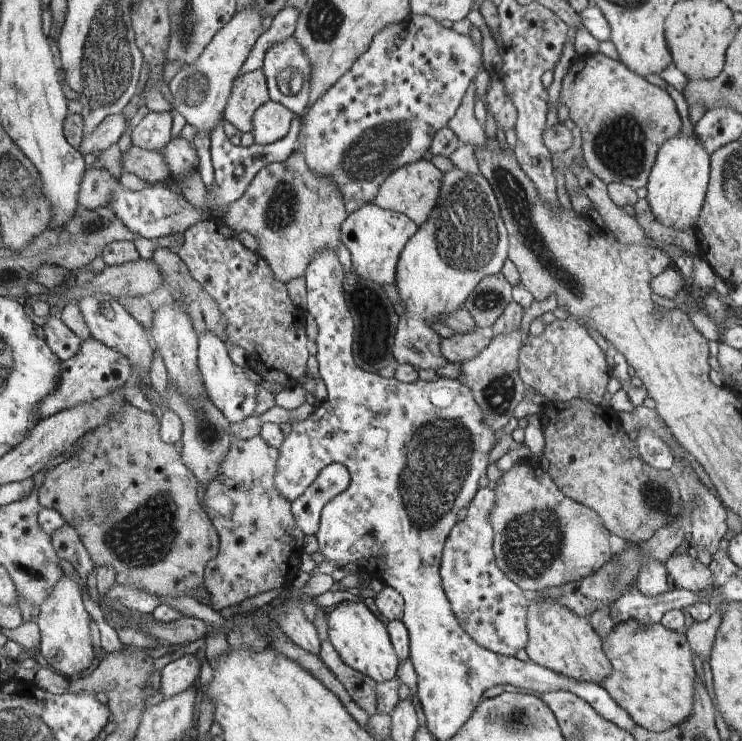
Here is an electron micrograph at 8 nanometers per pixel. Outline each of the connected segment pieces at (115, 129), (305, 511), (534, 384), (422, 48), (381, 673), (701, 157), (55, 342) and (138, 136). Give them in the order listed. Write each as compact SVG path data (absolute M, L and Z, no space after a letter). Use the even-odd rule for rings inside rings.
M123 113L108 116L97 131L84 135L78 148L82 155L104 151L117 144L129 128L129 120Z
M332 463L330 466L324 468L318 475L318 478L294 500L293 515L301 526L302 532L314 535L318 532L322 508L324 508L334 496L342 494L342 492L348 488L350 480L350 473L346 466L340 463Z
M572 316L564 320L555 318L546 324L542 334L530 335L521 346L518 372L527 388L534 388L550 401L562 403L582 399L601 405L611 378L606 355L596 339Z
M410 15L402 23L392 24L390 27L378 32L378 35L374 36L373 43L370 44L368 51L354 62L350 71L345 76L342 76L342 79L330 91L327 91L322 99L319 99L312 107L308 108L306 114L301 116L301 130L296 152L303 152L306 164L310 169L313 169L313 172L319 175L329 175L333 179L345 202L354 200L360 208L376 198L382 182L390 174L394 173L398 168L416 163L429 156L428 151L433 144L435 136L454 117L456 110L462 103L466 90L468 90L468 86L474 81L476 74L480 73L480 66L483 66L483 50L469 35L460 36L460 33L455 32L453 29L443 28L438 21L433 20L430 16L412 17Z
M361 598L354 602L343 602L328 616L328 636L342 662L354 668L374 682L384 683L397 677L399 658L390 644L387 626L368 608Z
M681 132L676 137L666 140L658 150L654 167L647 181L651 212L666 227L674 229L694 228L698 221L711 174L711 154L699 142L696 134L684 136Z
M49 314L43 328L43 336L48 341L50 349L61 361L73 358L81 348L82 341L61 320Z
M151 112L131 132L131 142L137 148L162 151L172 140L173 116Z

